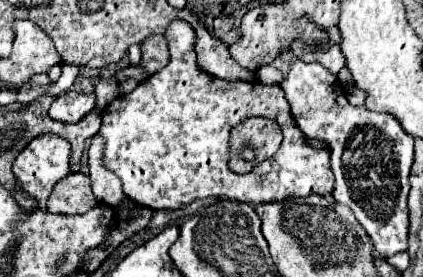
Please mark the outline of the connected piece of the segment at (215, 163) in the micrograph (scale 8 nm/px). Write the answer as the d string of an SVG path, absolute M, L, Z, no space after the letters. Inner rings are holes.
M172 21L166 29L166 41L170 47L170 63L142 81L132 93L116 97L102 115L100 135L106 141L104 163L112 169L124 185L124 195L136 201L142 207L158 209L180 209L194 199L206 197L222 197L230 201L242 201L248 205L282 201L288 197L308 197L308 195L324 195L330 197L334 189L334 173L330 169L330 153L324 149L314 149L306 145L304 133L294 125L290 115L288 101L280 89L280 85L264 85L260 81L224 81L218 77L210 77L196 65L194 53L194 31L186 21ZM248 117L266 117L280 125L284 133L284 141L280 149L258 167L254 167L248 175L236 175L228 167L228 139L230 129L242 123Z

